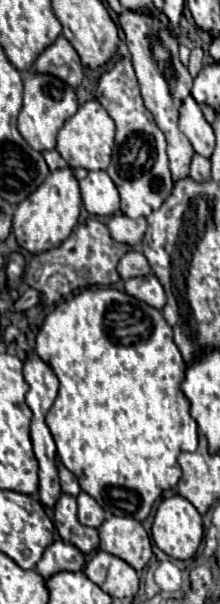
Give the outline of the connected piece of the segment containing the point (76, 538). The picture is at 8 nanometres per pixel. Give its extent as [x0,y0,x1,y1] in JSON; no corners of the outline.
[54,493,98,555]

